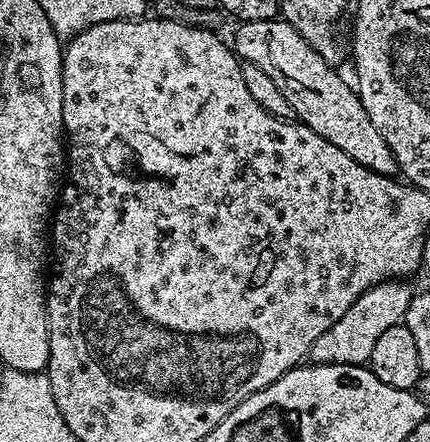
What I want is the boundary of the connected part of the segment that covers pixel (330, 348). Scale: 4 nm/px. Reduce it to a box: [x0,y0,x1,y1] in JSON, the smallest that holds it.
[309,281,413,365]

